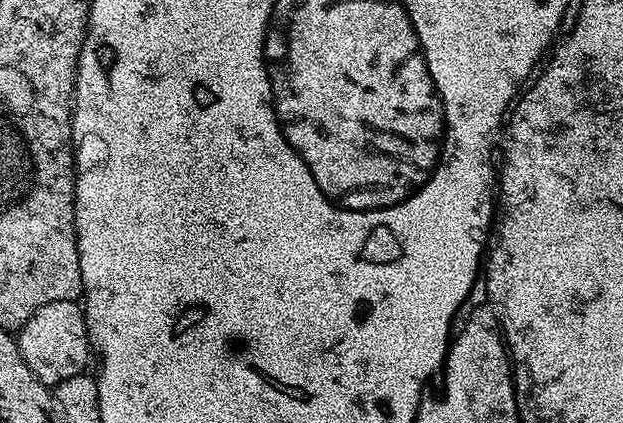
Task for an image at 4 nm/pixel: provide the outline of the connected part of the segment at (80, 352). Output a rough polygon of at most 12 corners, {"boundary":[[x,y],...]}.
{"boundary":[[75,300],[36,308],[16,341],[51,388],[87,373],[86,312]]}

